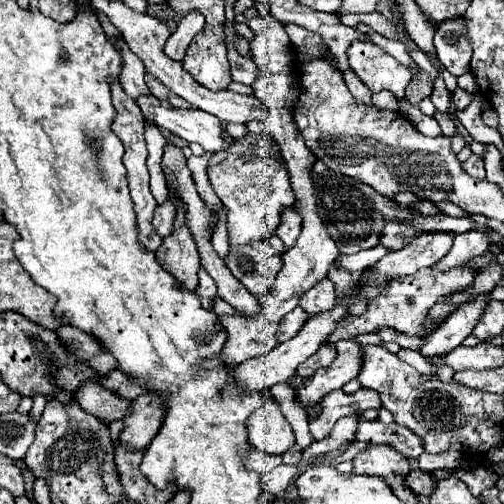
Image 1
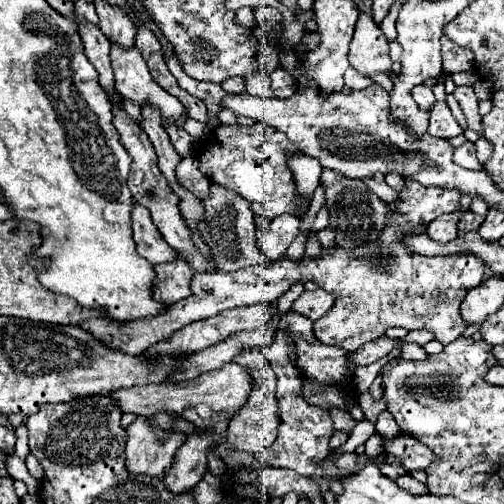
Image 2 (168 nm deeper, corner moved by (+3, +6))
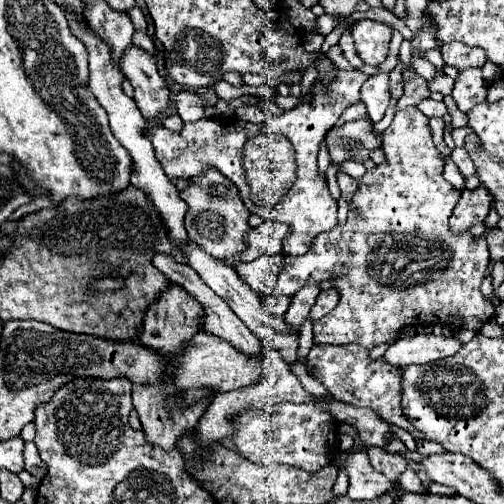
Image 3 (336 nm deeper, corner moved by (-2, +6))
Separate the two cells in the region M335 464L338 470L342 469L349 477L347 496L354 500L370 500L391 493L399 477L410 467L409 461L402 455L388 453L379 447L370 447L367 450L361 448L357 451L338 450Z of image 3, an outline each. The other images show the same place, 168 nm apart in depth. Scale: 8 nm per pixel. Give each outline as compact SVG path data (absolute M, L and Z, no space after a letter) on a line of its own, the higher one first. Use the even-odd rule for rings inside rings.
M370 447L367 449L369 462L378 472L387 476L390 481L398 482L399 477L409 467L410 463L402 455L396 453L388 453L379 447Z
M338 450L336 468L342 469L349 477L347 496L354 500L370 500L391 493L396 482L390 481L383 473L371 466L367 451Z

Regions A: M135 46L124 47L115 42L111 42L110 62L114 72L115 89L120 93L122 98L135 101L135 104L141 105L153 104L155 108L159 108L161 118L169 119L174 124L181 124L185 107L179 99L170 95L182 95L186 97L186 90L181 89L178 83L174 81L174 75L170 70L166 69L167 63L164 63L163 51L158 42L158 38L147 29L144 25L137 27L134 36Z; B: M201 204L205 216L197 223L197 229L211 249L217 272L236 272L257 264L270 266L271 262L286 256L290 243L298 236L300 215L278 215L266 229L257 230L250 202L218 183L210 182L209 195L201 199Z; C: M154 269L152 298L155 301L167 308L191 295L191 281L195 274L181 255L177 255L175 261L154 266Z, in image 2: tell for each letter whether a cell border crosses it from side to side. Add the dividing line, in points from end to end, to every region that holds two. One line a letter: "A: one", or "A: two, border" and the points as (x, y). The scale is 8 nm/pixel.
A: two, border (134, 46), (140, 51), (151, 76), (169, 93)
B: two, border (257, 230), (255, 245), (270, 262)
C: one

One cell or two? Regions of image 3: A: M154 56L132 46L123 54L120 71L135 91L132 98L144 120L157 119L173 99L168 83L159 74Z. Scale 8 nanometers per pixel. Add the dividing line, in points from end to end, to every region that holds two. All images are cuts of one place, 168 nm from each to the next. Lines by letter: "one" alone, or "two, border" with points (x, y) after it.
A: one

